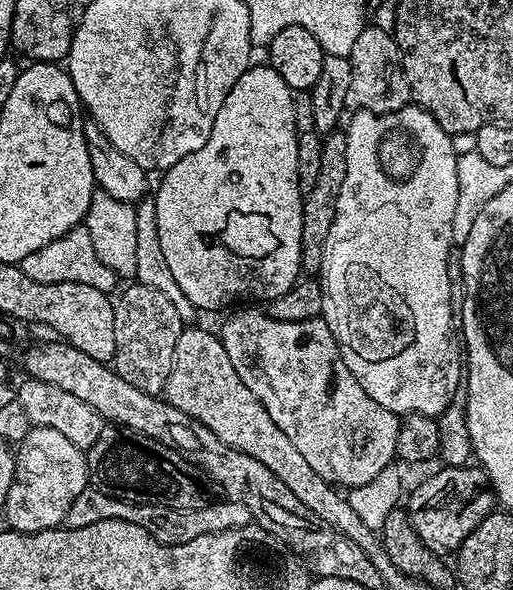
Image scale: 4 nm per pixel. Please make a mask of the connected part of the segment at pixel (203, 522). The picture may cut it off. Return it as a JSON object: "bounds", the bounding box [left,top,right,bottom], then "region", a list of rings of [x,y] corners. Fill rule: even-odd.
{"bounds":[64,485,253,545],"region":[[[90,485],[83,489],[83,493],[79,493],[79,497],[75,497],[75,501],[71,501],[71,509],[67,509],[64,526],[82,527],[83,525],[95,525],[95,521],[122,519],[147,529],[147,533],[151,533],[151,537],[155,537],[155,541],[159,541],[163,545],[183,545],[187,541],[195,541],[195,537],[203,537],[207,533],[239,529],[243,525],[253,522],[253,514],[251,509],[247,509],[247,505],[239,505],[239,501],[231,501],[224,497],[218,498],[218,500],[218,503],[209,503],[206,507],[173,507],[177,505],[160,507],[157,504],[160,502],[157,501],[128,503],[111,497],[100,491],[98,487]]]}

